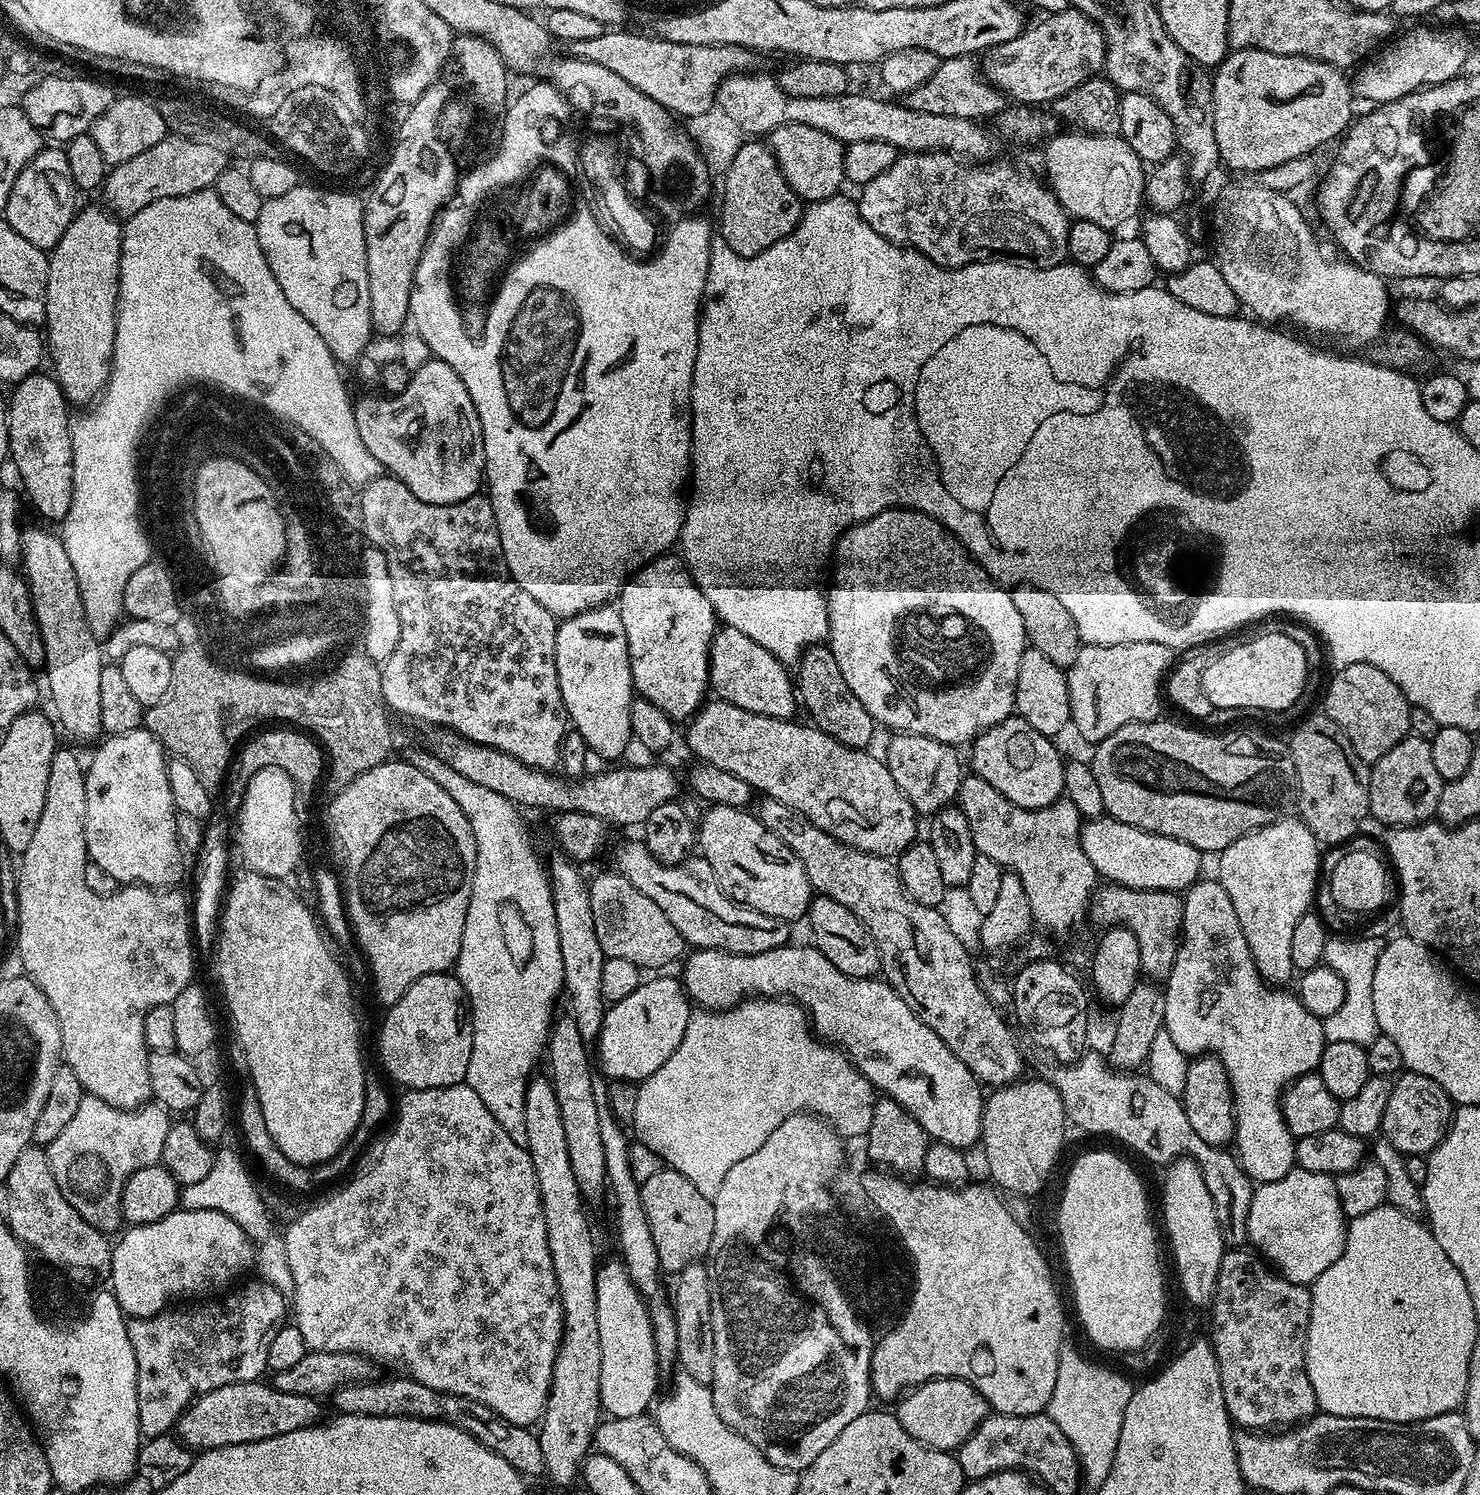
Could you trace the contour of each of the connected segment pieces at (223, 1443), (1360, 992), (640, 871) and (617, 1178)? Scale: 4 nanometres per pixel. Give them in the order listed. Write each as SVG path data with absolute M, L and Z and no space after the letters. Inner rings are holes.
M238 1382L230 1386L218 1386L218 1390L203 1392L196 1397L194 1403L180 1415L174 1432L180 1443L188 1445L197 1453L262 1442L266 1438L313 1428L315 1424L321 1423L320 1404L321 1401L315 1396L286 1394L268 1382Z
M1329 935L1324 951L1323 963L1328 965L1346 986L1346 998L1334 1014L1323 1017L1324 1039L1327 1042L1354 1042L1368 1045L1381 1035L1378 1022L1374 1018L1374 966L1382 954L1385 941L1376 936L1336 936Z
M639 839L628 840L625 844L618 845L612 860L616 863L613 864L615 871L622 873L626 882L631 882L641 894L646 894L646 898L651 898L662 909L662 914L666 914L666 918L670 918L670 922L674 922L674 930L678 930L678 934L682 934L685 945L691 946L693 949L719 948L721 952L737 952L739 956L753 956L754 954L762 954L766 950L783 948L785 944L789 943L790 924L787 920L778 922L778 930L770 928L770 932L766 932L766 930L754 930L750 924L726 922L718 914L704 910L704 906L680 906L680 902L686 902L686 900L678 894L666 892L654 880L654 876L652 876L654 868L662 866L663 863L658 862Z
M604 1078L594 1079L594 1102L598 1102L598 1130L602 1137L602 1151L606 1153L606 1174L608 1179L606 1181L607 1187L610 1189L610 1196L616 1199L616 1240L620 1243L619 1255L622 1257L622 1263L625 1270L627 1270L630 1279L640 1296L648 1307L650 1326L653 1328L654 1346L657 1350L657 1362L659 1364L659 1371L666 1374L671 1373L677 1367L678 1361L676 1358L676 1351L678 1350L678 1330L674 1322L674 1314L672 1313L672 1302L669 1293L666 1291L666 1284L660 1281L662 1277L660 1263L658 1262L658 1250L654 1250L654 1238L650 1238L650 1222L646 1222L646 1210L642 1210L642 1198L640 1197L640 1183L634 1178L632 1167L630 1166L630 1150L632 1144L630 1143L630 1136L624 1133L625 1125L617 1120L614 1113L608 1107L607 1090L609 1081Z

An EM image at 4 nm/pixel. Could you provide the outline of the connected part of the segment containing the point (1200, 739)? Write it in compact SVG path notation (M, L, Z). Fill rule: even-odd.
M1157 718L1151 722L1141 722L1138 724L1127 724L1122 726L1110 738L1100 741L1095 745L1090 765L1095 778L1098 780L1099 789L1102 790L1102 802L1104 811L1118 822L1128 823L1130 826L1140 827L1146 832L1153 832L1158 835L1166 835L1170 838L1181 840L1194 846L1200 853L1219 854L1226 846L1230 846L1238 838L1242 838L1246 833L1253 832L1255 828L1261 828L1267 824L1273 824L1276 820L1285 815L1288 803L1294 800L1294 785L1296 782L1296 771L1292 754L1288 751L1285 741L1275 740L1272 736L1267 736L1264 732L1224 732L1221 736L1211 736L1208 732L1199 732L1196 728L1187 728L1184 724L1171 724L1165 718Z

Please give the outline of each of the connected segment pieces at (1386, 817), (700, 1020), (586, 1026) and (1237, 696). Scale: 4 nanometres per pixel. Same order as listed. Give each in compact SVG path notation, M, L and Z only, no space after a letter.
M1411 734L1405 736L1394 750L1382 754L1370 771L1370 802L1368 810L1371 819L1380 824L1388 824L1389 829L1408 828L1412 824L1431 821L1436 816L1436 807L1446 781L1434 767L1434 757L1430 755L1430 740L1423 740Z
M745 998L732 1008L693 1011L692 1017L686 1022L686 1034L682 1034L682 1042L678 1042L678 1050L674 1050L674 1054L670 1054L670 1058L666 1058L666 1062L662 1062L662 1066L658 1066L658 1070L650 1074L650 1078L639 1081L637 1106L634 1108L630 1124L632 1128L636 1127L635 1139L639 1143L650 1146L650 1150L658 1154L660 1161L678 1174L682 1174L682 1178L690 1181L697 1190L706 1194L706 1198L712 1201L722 1186L722 1178L730 1174L730 1169L738 1166L742 1158L750 1158L750 1154L754 1154L754 1150L758 1150L758 1146L762 1146L762 1142L766 1142L766 1138L770 1138L770 1134L774 1134L774 1130L778 1130L778 1126L782 1126L786 1118L799 1112L810 1112L813 1116L820 1116L823 1120L827 1120L841 1137L860 1136L864 1138L870 1130L870 1118L874 1118L876 1101L877 1097L868 1079L852 1065L852 1061L848 1059L844 1051L814 1035L808 1013L795 1000L791 998Z
M556 854L547 865L552 882L554 918L558 922L558 950L562 950L563 995L568 996L567 1015L574 1018L578 1031L586 1042L595 1042L600 1036L606 1011L602 998L602 966L606 959L594 930L594 914L590 910L590 894L586 880L580 877L575 863L563 854Z
M1264 632L1253 640L1244 640L1233 648L1228 648L1217 660L1207 661L1202 674L1202 690L1210 698L1213 709L1257 708L1260 712L1284 712L1300 700L1304 687L1308 684L1308 656L1304 648L1292 636L1284 632Z

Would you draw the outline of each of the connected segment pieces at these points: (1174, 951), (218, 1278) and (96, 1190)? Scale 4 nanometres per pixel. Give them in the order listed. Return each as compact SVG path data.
M1105 883L1092 893L1090 920L1099 926L1128 928L1138 938L1140 971L1149 981L1167 981L1180 949L1184 927L1184 902L1175 891L1127 888L1126 885Z
M185 1208L166 1214L166 1218L158 1218L158 1222L138 1224L127 1230L129 1232L112 1245L110 1291L125 1317L128 1318L157 1316L176 1302L171 1300L176 1300L179 1296L208 1298L213 1294L223 1293L229 1285L239 1281L241 1279L239 1276L247 1268L251 1269L254 1264L252 1239L244 1233L242 1226L238 1226L238 1222L234 1222L234 1218L226 1218L226 1214L218 1210Z
M86 1094L66 1130L46 1145L54 1180L58 1182L62 1194L66 1194L66 1202L70 1202L70 1206L74 1206L74 1210L90 1222L90 1226L102 1233L112 1234L122 1224L124 1183L132 1172L161 1163L162 1142L166 1142L170 1127L168 1117L169 1113L160 1106L135 1110L115 1108L102 1102L102 1098Z

